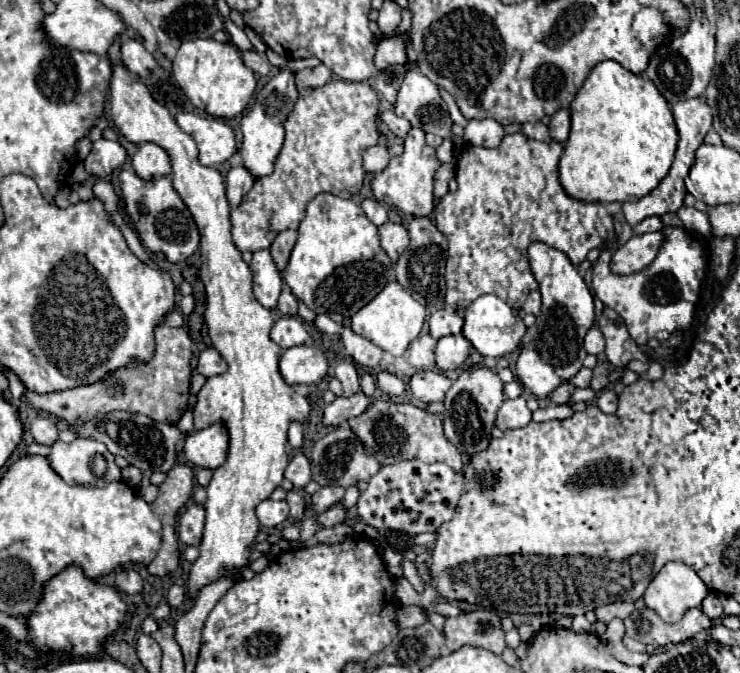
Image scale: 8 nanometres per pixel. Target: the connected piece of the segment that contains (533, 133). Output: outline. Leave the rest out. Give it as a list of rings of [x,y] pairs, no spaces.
[[[534,122],[534,124],[524,124],[522,126],[522,134],[532,138],[532,140],[540,140],[540,142],[550,142],[550,130],[546,124],[542,122]]]

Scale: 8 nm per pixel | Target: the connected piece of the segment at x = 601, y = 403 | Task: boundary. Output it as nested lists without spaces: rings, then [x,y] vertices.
[[[602,390],[598,394],[596,406],[604,412],[604,414],[614,414],[618,410],[618,396],[614,394],[614,390]]]

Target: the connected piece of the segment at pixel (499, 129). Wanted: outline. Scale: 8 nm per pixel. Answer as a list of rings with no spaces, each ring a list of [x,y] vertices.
[[[492,118],[470,120],[464,128],[464,142],[466,144],[480,144],[486,148],[496,148],[502,142],[504,134],[506,134],[504,126]]]

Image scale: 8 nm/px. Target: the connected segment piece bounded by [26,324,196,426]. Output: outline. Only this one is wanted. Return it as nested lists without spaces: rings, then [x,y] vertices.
[[[166,324],[156,326],[156,350],[154,350],[154,358],[148,364],[140,364],[140,368],[120,368],[116,372],[110,372],[108,376],[104,376],[104,380],[98,380],[96,384],[88,384],[88,386],[78,386],[78,388],[70,388],[64,392],[50,392],[50,394],[36,394],[36,392],[28,392],[26,390],[26,398],[30,400],[30,404],[36,410],[44,410],[56,418],[64,418],[70,426],[74,426],[74,422],[78,422],[78,418],[82,420],[92,420],[98,414],[108,414],[114,410],[124,410],[130,414],[144,414],[156,422],[172,422],[176,424],[180,420],[180,416],[186,410],[188,404],[188,390],[190,390],[190,376],[192,376],[192,368],[190,368],[190,358],[196,350],[196,344],[190,340],[188,330],[186,328],[170,328]]]

